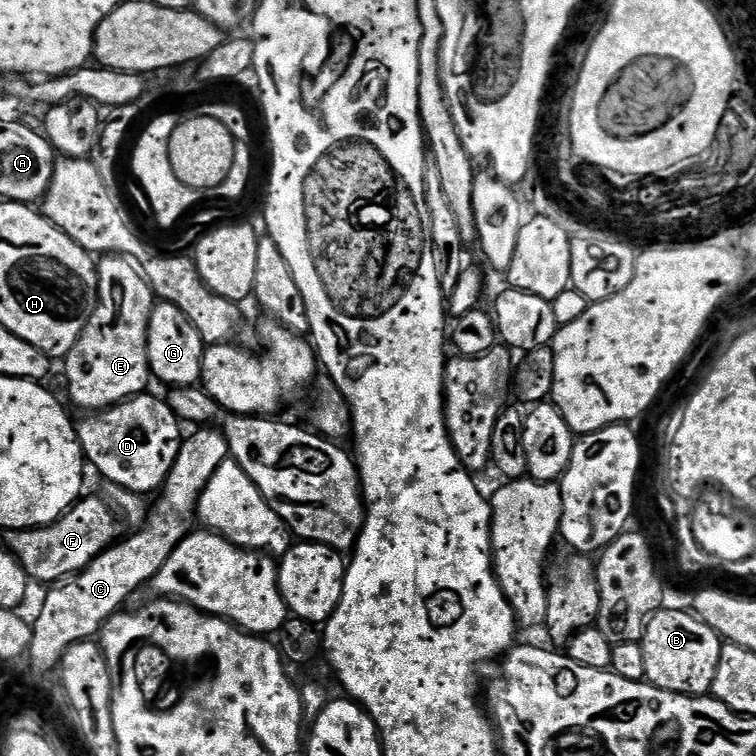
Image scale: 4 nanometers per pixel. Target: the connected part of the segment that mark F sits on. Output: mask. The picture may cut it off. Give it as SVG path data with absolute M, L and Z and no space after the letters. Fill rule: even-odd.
M85 495L76 501L53 523L45 528L21 528L7 533L6 547L19 564L24 567L29 581L41 580L44 586L52 586L76 575L98 554L111 547L117 539L117 513L107 499ZM113 512L113 513L112 513Z

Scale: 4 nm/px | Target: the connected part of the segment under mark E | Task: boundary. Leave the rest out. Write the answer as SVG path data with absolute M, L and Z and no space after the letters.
M104 254L99 257L96 266L96 305L90 314L90 318L86 322L86 326L82 330L82 334L78 338L78 342L74 342L74 346L63 357L64 364L64 380L68 383L68 396L80 408L88 408L84 410L99 410L102 408L112 408L116 404L121 404L124 400L129 400L131 396L138 396L149 391L148 380L150 381L150 373L148 370L148 319L154 307L154 293L152 287L148 284L147 278L143 271L129 257L118 256L115 254Z

